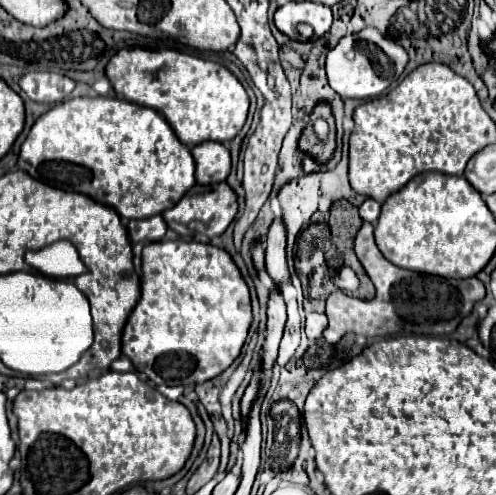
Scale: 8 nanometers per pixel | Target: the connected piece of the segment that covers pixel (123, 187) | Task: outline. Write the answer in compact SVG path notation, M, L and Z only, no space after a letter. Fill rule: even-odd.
M76 97L46 111L32 125L20 147L18 169L44 185L84 193L94 201L112 207L122 219L148 219L160 215L168 207L174 207L174 203L178 203L196 183L190 149L176 139L166 119L154 109L112 97Z

